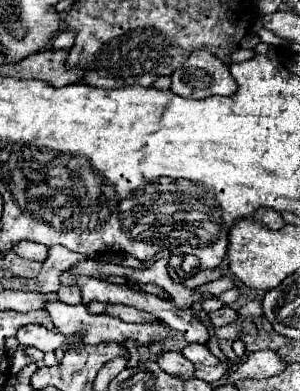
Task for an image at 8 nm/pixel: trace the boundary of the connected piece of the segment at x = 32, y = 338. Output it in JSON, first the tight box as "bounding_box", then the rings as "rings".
{"bounding_box":[16,325,80,353],"rings":[[[24,325],[22,329],[18,329],[16,339],[20,341],[20,345],[30,345],[36,347],[44,353],[54,352],[56,349],[66,349],[70,345],[78,345],[80,339],[78,337],[64,337],[60,333],[48,331],[42,325]]]}

